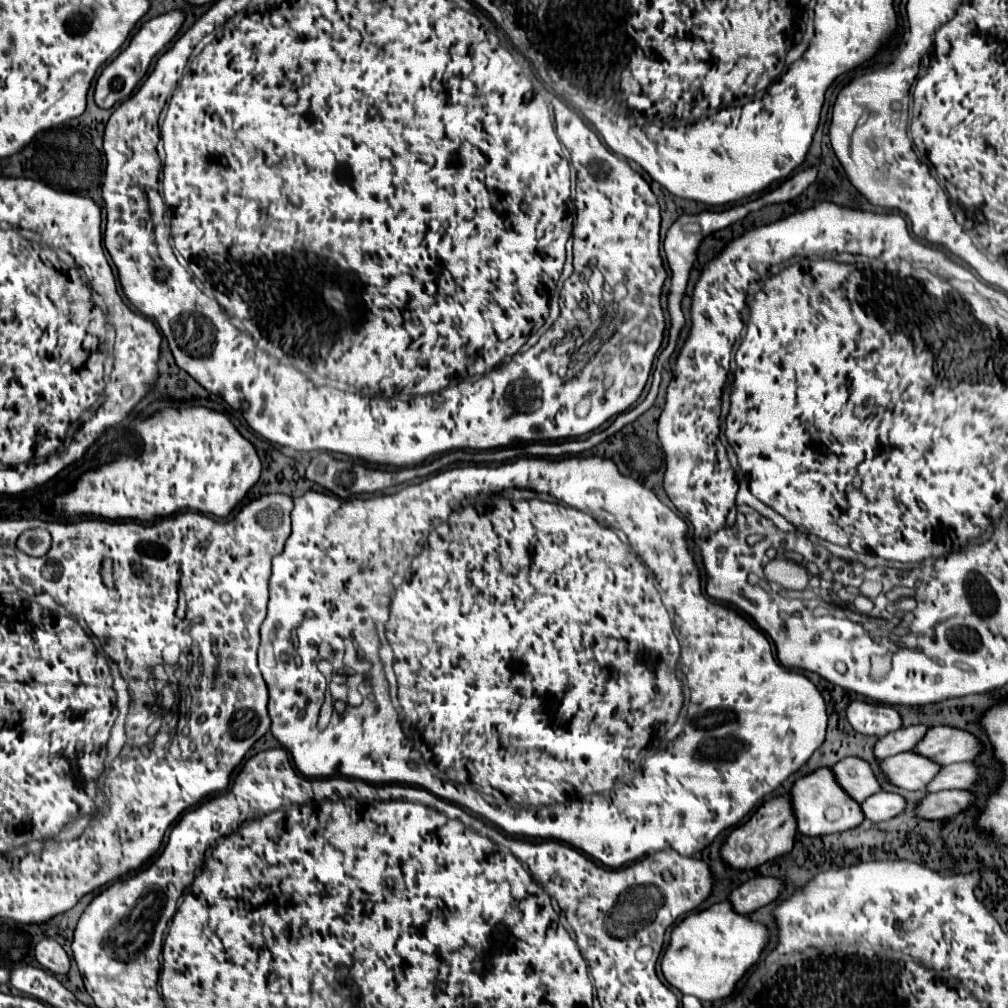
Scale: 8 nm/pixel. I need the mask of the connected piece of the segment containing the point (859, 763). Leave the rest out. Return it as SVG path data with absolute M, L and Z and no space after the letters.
M845 758L831 766L831 770L835 772L839 784L843 784L843 788L847 788L847 792L851 792L851 796L859 802L867 800L875 792L881 792L881 784L875 778L871 764L863 758Z

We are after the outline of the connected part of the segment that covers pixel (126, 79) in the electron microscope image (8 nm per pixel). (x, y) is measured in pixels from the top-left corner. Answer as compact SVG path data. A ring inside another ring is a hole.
M175 8L175 10L171 10L171 12L165 12L165 14L161 14L161 16L157 16L157 18L153 18L153 20L149 20L149 22L145 22L141 28L139 28L139 32L131 38L131 42L129 42L129 46L123 50L123 52L119 52L119 56L117 58L113 58L107 66L105 66L105 70L101 72L101 76L99 76L99 80L97 80L97 86L95 86L95 102L101 106L101 108L113 108L115 104L119 104L119 102L123 102L125 98L129 98L129 94L133 92L133 88L141 82L141 78L147 74L147 68L149 68L149 64L151 64L151 60L155 58L155 54L157 52L161 52L169 42L171 42L171 38L179 32L179 28L183 26L183 22L185 22L185 10L181 10L181 8Z

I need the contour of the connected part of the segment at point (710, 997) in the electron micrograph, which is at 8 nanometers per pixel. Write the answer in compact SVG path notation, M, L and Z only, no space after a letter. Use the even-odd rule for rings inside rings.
M725 900L701 912L689 914L673 928L671 942L661 960L661 970L667 982L683 994L691 994L701 1002L717 1002L729 998L735 992L737 982L759 962L767 944L767 926L735 912L733 904Z

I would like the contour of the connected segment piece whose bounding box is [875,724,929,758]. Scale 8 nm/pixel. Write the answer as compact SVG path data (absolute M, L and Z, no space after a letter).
M917 724L917 726L901 728L899 732L891 732L883 738L879 738L879 742L875 744L875 758L889 758L889 756L913 750L923 740L927 730L929 730L929 726Z

